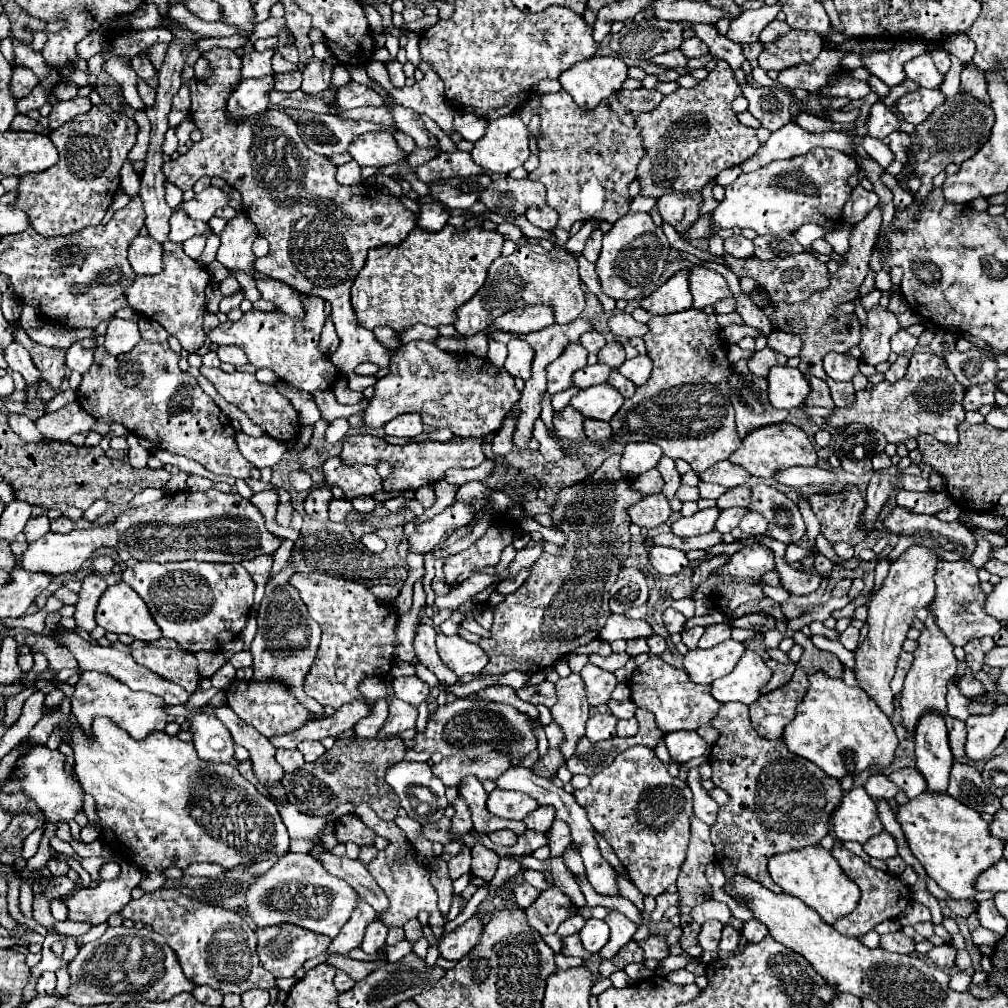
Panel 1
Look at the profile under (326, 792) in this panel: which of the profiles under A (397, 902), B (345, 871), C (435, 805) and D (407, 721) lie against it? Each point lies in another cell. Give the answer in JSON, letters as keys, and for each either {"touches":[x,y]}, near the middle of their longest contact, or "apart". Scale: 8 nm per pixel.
{"A":{"touches":[375,812]},"B":"apart","C":{"touches":[390,785]},"D":{"touches":[386,737]}}

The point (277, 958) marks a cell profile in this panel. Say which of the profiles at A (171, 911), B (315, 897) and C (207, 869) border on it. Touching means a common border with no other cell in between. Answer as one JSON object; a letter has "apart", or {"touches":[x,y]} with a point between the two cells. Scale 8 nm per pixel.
{"A":{"touches":[258,958]},"B":{"touches":[300,926]},"C":"apart"}

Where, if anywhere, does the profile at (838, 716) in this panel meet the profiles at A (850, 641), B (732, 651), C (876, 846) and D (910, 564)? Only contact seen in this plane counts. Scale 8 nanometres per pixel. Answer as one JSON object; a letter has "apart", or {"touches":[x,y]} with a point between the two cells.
{"A":"apart","B":"apart","C":"apart","D":{"touches":[875,701]}}

